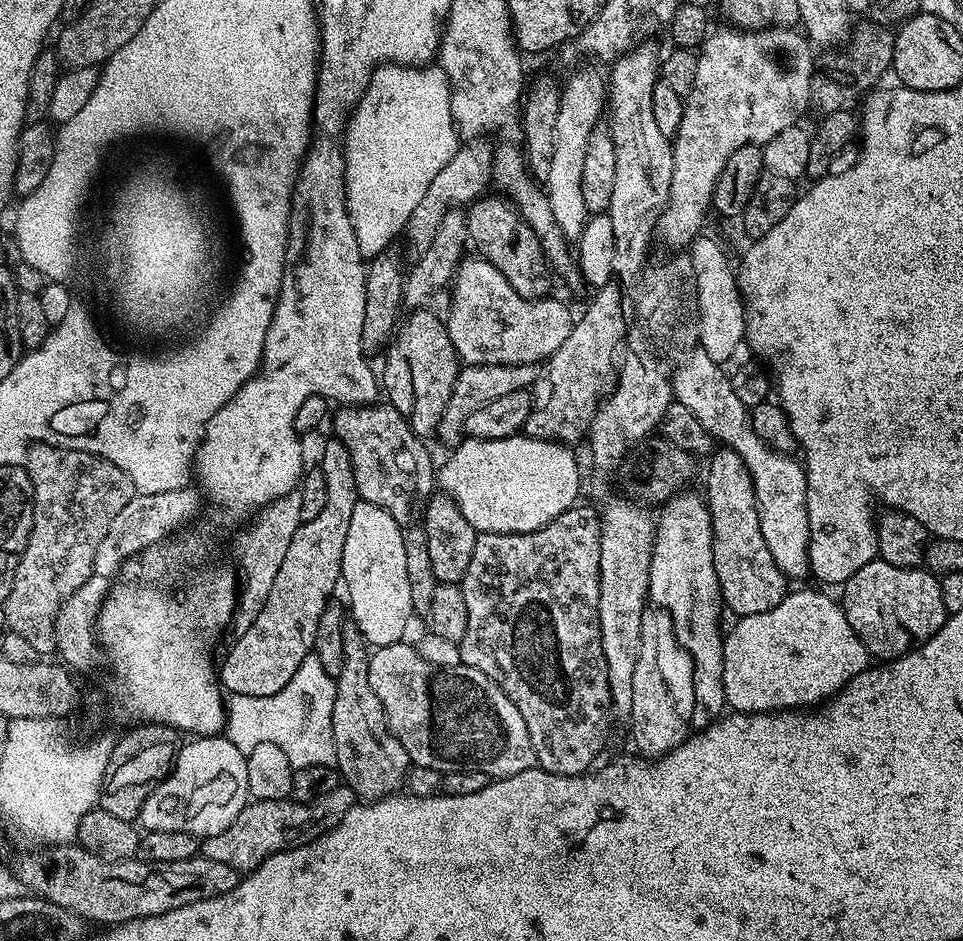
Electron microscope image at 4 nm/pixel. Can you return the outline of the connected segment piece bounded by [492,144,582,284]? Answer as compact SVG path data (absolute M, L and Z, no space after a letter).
M504 144L501 148L497 147L494 152L492 161L492 170L494 173L494 184L505 197L511 199L526 223L536 232L536 237L540 240L540 245L544 247L544 254L549 261L558 268L564 280L568 284L581 283L579 267L574 263L574 256L568 253L570 248L569 241L564 239L564 235L560 232L560 227L554 222L554 214L550 210L550 202L548 201L545 189L530 175L524 158L524 153L519 147L516 148L512 144Z

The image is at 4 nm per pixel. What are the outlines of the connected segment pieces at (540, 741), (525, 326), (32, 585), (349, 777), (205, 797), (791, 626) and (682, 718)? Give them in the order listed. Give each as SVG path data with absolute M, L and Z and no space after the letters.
M573 506L567 508L562 514L558 514L558 518L554 518L546 526L542 526L533 532L519 532L518 534L498 534L497 532L479 533L474 542L474 554L470 558L470 566L466 566L466 574L464 579L460 581L460 589L462 590L462 598L466 598L466 634L459 640L460 645L460 662L466 666L470 666L474 670L482 670L482 674L486 674L496 685L502 689L510 698L510 702L514 702L514 706L518 706L518 714L522 714L522 718L526 722L526 726L530 730L530 742L534 746L534 754L536 755L537 765L543 772L549 772L551 776L582 776L589 771L597 763L596 755L600 752L600 747L604 744L604 727L608 724L608 712L610 716L610 705L612 695L610 694L610 686L608 685L608 674L604 670L604 655L602 654L602 646L600 645L600 623L598 622L598 590L600 589L600 567L598 566L598 558L600 557L600 513L594 507L580 508L581 506Z
M464 258L450 283L452 301L446 323L457 357L470 364L535 364L549 356L570 338L574 312L560 300L527 300L502 278L500 271L483 258Z
M32 442L27 445L26 455L23 457L22 464L27 469L33 486L32 530L26 544L26 550L18 562L18 570L14 574L14 586L10 586L10 594L2 606L2 612L4 612L5 622L8 623L6 625L7 631L14 634L22 634L22 638L26 638L26 642L30 642L33 653L50 652L52 654L56 652L56 615L58 610L64 605L64 600L70 598L70 594L74 594L74 590L78 590L78 586L82 586L82 582L86 582L94 575L92 570L94 554L97 553L98 546L102 543L102 538L106 538L106 532L110 530L110 522L114 522L114 518L121 512L122 506L126 506L126 502L133 500L138 493L134 482L130 482L130 478L124 471L118 470L118 466L114 466L114 462L110 462L101 456L95 456L93 452L79 452L69 448L59 448L53 444L37 444Z
M345 622L342 634L342 670L334 677L336 693L334 694L334 750L340 779L356 791L361 801L381 800L401 791L407 781L410 761L402 742L389 730L384 721L384 707L378 702L378 696L370 686L368 673L369 645L361 636L355 624Z
M227 735L202 736L189 739L189 744L179 749L172 765L172 771L166 779L146 798L146 806L142 806L138 824L144 832L154 830L182 830L186 834L203 838L217 836L238 818L245 804L249 803L248 779L246 778L247 755L228 740Z
M808 588L801 592L789 591L778 606L762 610L762 614L741 616L735 623L732 629L727 629L724 638L722 670L724 702L732 712L770 713L811 709L831 700L870 664L868 647L860 641L858 634L854 634L854 626L846 622L843 607L837 601L835 604L824 592L811 592Z
M655 606L645 607L638 646L638 662L634 666L634 698L632 699L632 744L644 758L659 758L687 740L694 712L694 666L686 649L678 642L670 614Z

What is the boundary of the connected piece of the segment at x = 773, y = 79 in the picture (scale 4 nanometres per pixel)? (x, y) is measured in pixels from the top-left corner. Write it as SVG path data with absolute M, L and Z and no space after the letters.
M769 26L755 30L723 27L717 32L715 29L698 49L694 86L684 100L684 117L672 140L674 170L670 178L668 204L664 207L658 225L659 239L664 239L672 250L687 249L701 235L704 211L712 208L714 186L718 182L718 174L722 174L722 166L726 166L726 158L730 158L738 146L762 146L770 142L770 138L782 134L782 130L797 127L801 123L800 115L804 111L807 113L810 108L814 48L803 31L792 26Z

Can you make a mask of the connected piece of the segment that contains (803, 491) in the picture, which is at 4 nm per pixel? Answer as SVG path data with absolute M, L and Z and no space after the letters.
M692 351L672 374L674 400L688 407L690 414L716 442L733 448L738 458L742 458L754 486L758 522L762 526L762 538L766 538L770 558L774 558L778 570L782 570L789 581L800 580L810 572L810 518L806 510L808 473L795 455L777 452L767 440L758 435L752 426L750 410L738 399L738 394L734 394L732 377L724 370L714 362L714 358L710 358L710 354Z

